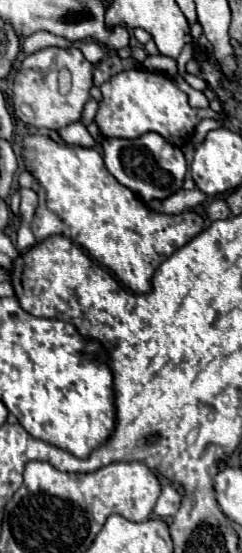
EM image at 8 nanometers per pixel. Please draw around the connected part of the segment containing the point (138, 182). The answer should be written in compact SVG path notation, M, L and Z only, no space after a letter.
M145 133L137 139L105 139L101 145L105 167L109 169L109 173L119 183L129 187L135 195L139 195L145 203L151 199L165 199L181 189L187 161L181 149L159 137L159 133Z

